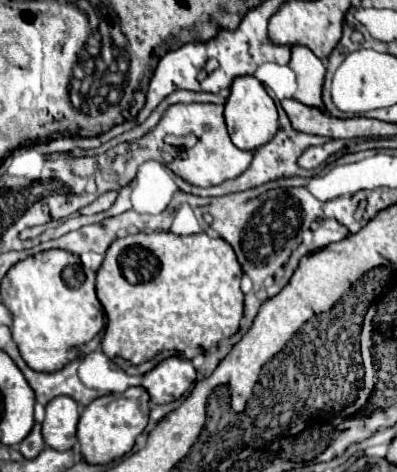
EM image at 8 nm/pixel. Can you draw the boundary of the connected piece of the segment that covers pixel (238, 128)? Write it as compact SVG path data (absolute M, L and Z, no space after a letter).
M245 76L245 78L233 80L231 94L225 102L225 122L227 122L229 138L239 150L253 152L273 140L273 136L279 128L277 108L275 108L275 102L271 100L271 96L265 92L263 84L255 76Z

